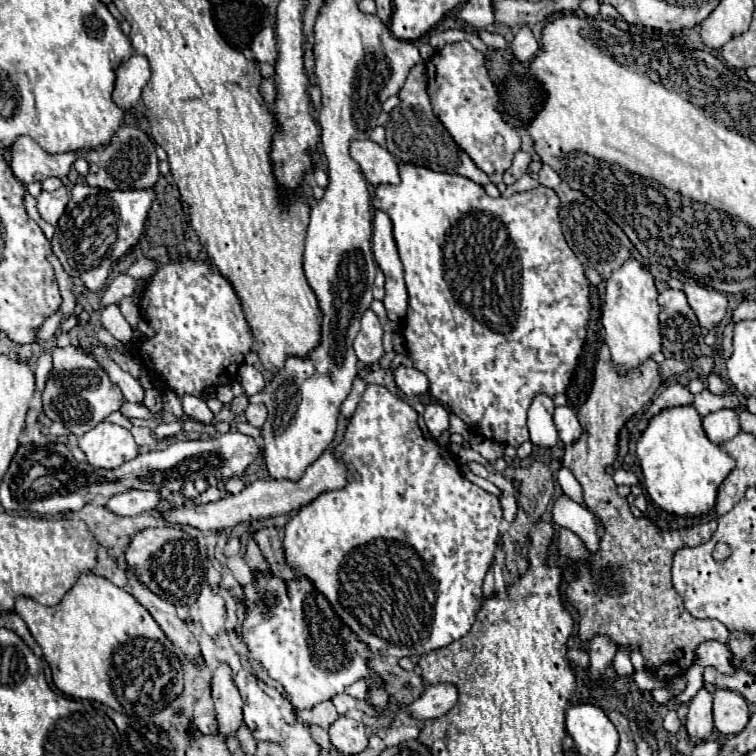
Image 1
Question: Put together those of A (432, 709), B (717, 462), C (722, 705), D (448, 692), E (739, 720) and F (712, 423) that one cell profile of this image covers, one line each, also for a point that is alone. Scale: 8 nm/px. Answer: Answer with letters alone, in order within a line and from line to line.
A D
B
C E
F

